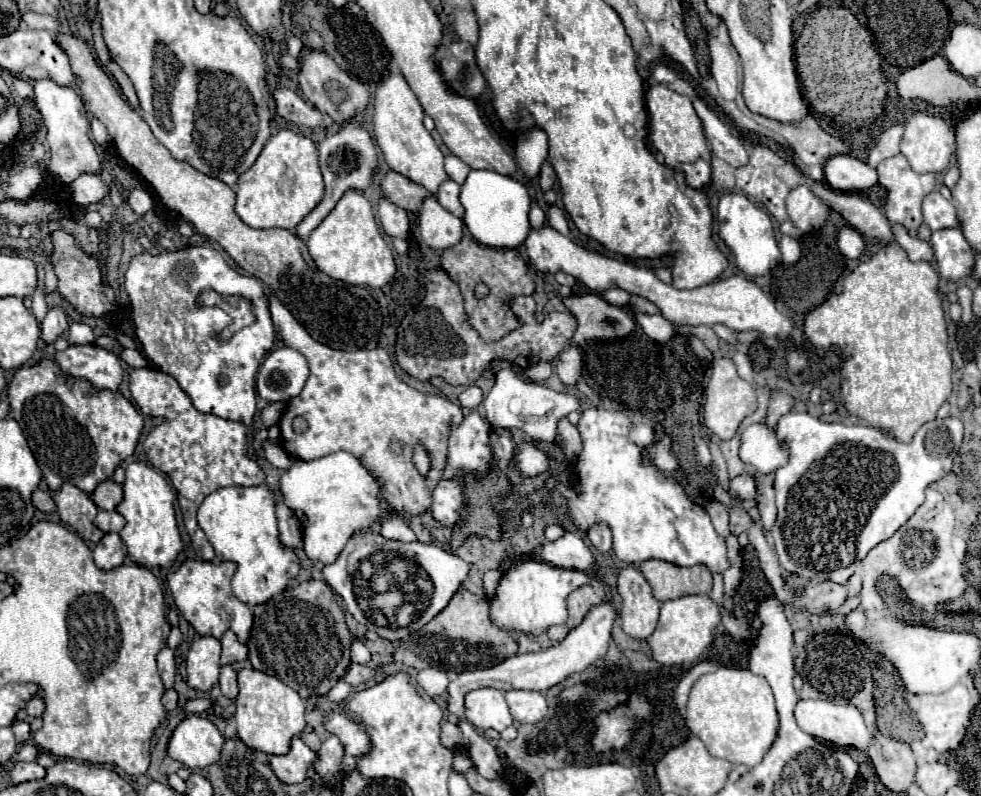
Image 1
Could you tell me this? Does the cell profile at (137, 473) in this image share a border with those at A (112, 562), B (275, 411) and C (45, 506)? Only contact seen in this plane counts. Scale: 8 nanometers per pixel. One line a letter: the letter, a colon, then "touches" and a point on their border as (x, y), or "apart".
A: touches (123, 543)
B: apart
C: apart

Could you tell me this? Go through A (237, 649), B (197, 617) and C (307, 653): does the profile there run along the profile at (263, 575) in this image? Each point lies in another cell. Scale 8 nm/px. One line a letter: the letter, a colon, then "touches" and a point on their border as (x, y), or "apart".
A: apart
B: touches (231, 581)
C: touches (273, 596)

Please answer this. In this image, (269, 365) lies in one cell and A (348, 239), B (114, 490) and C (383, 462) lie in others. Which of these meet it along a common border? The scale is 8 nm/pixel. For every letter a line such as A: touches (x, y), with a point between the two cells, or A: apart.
A: apart
B: apart
C: touches (307, 365)

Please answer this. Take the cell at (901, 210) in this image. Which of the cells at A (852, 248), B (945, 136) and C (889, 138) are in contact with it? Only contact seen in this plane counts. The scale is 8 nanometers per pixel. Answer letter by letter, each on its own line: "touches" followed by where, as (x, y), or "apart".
A: apart
B: touches (912, 167)
C: touches (887, 158)

